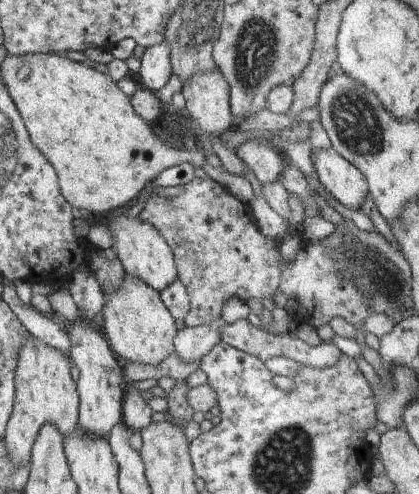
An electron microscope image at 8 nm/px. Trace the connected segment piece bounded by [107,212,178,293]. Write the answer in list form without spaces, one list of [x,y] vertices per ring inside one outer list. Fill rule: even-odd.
[[[121,212],[107,227],[114,236],[111,252],[120,259],[123,269],[129,276],[140,278],[142,282],[146,282],[150,288],[154,288],[159,293],[166,286],[170,286],[170,282],[176,280],[178,273],[172,248],[152,224],[140,222],[138,216],[127,216],[127,212]]]

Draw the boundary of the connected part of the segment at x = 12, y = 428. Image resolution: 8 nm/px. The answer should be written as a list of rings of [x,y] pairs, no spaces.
[[[30,336],[20,348],[14,377],[14,408],[4,438],[6,452],[10,454],[16,466],[29,464],[33,444],[44,424],[54,424],[63,437],[70,436],[78,427],[79,394],[71,375],[73,366],[73,361],[64,352],[48,346],[36,336]]]

